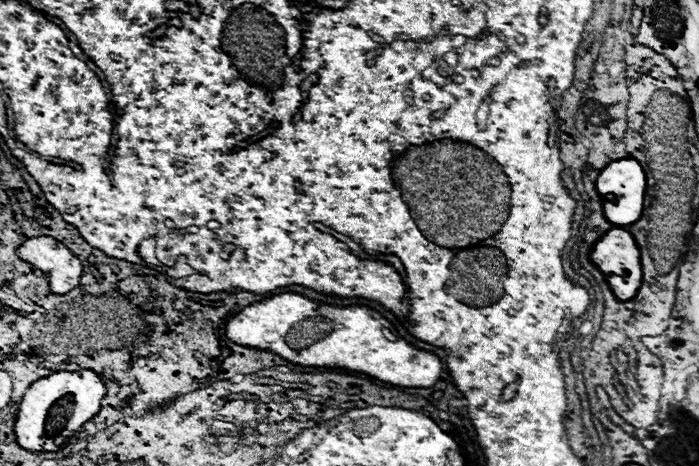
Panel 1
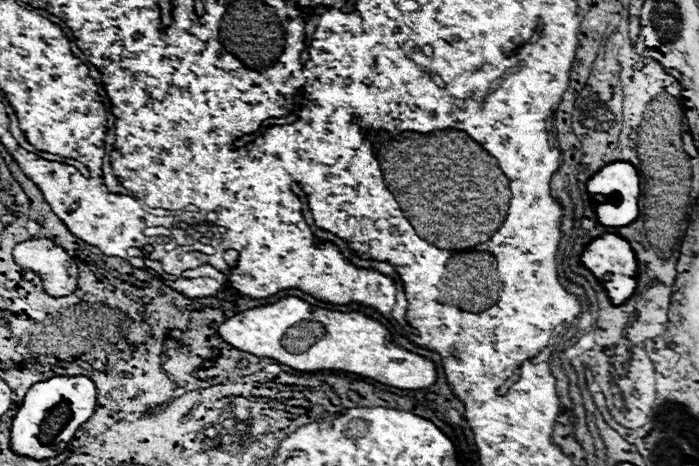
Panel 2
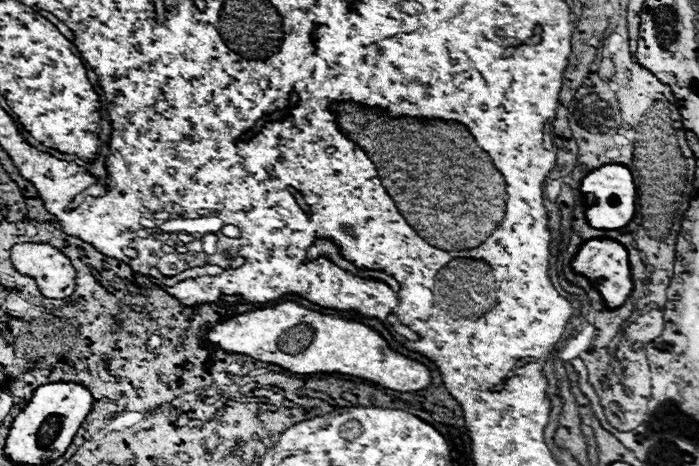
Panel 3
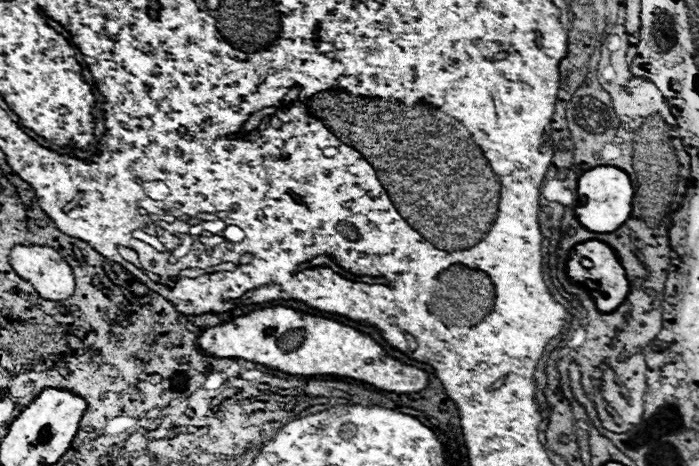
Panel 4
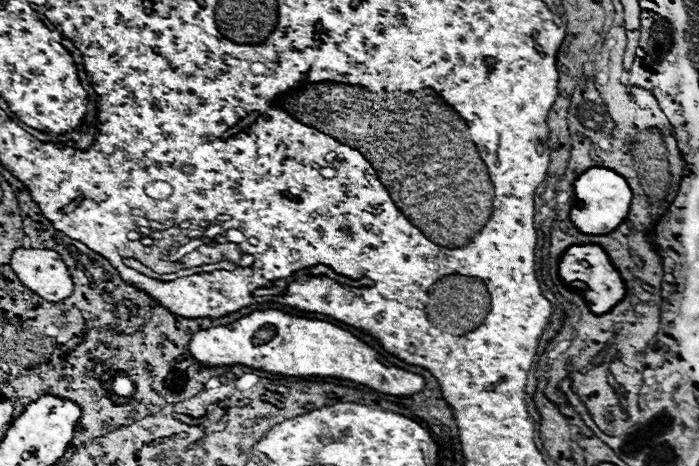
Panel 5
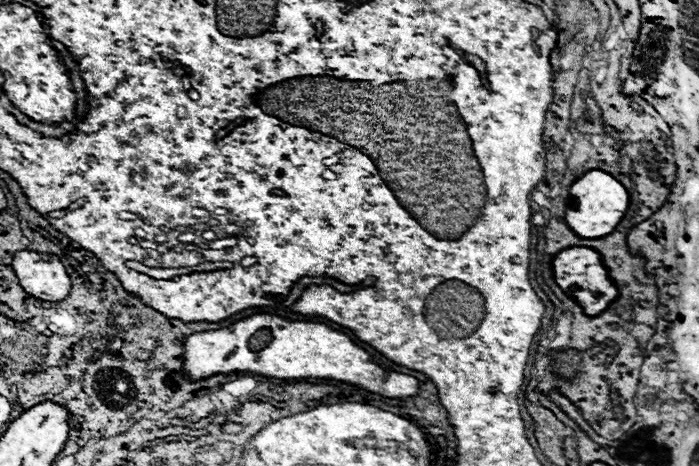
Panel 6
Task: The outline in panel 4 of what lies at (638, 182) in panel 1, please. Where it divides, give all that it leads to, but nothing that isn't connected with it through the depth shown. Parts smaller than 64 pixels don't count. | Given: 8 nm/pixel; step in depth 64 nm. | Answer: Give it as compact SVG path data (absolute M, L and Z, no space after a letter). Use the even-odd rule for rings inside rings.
M596 166L586 170L576 184L576 192L582 198L582 208L574 208L576 220L588 228L590 232L598 234L608 234L620 228L632 212L632 198L634 198L634 188L630 184L630 178L626 172L614 166Z

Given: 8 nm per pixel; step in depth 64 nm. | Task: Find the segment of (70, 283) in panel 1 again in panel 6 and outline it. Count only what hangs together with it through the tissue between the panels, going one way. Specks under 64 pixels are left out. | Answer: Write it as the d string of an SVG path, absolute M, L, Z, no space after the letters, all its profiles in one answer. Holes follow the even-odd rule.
M32 250L16 252L12 268L20 280L20 286L38 300L58 302L70 294L70 278L54 254L48 256Z

